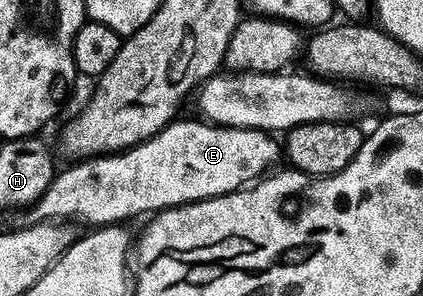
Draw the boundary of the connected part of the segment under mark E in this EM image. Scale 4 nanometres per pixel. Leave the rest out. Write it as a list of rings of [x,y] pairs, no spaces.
[[[197,118],[183,119],[176,119],[164,132],[158,132],[152,140],[147,140],[128,152],[75,162],[70,165],[72,168],[67,168],[64,172],[62,169],[49,186],[48,192],[30,209],[31,220],[75,222],[71,220],[79,219],[83,224],[91,224],[87,226],[119,226],[127,222],[123,220],[143,216],[146,212],[158,214],[167,212],[170,208],[182,208],[184,204],[196,204],[202,200],[244,191],[276,167],[274,164],[278,162],[279,154],[281,158],[280,145],[278,148],[268,133],[254,132],[248,128],[220,128],[218,124],[202,122]]]

